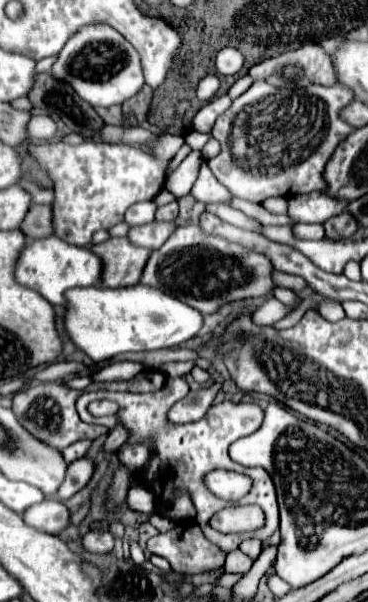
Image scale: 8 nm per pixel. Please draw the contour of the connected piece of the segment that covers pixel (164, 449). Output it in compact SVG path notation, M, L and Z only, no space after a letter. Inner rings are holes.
M175 377L175 379L167 379L167 385L157 391L157 393L113 393L113 391L95 391L95 393L83 393L77 401L77 411L79 411L79 417L85 421L85 423L95 423L95 425L103 425L103 427L117 427L117 423L121 423L123 427L129 427L129 431L133 433L125 443L127 445L135 445L135 443L149 443L149 451L151 451L151 457L149 461L141 467L141 469L129 469L125 467L123 463L119 463L115 475L113 475L113 481L109 485L109 491L107 491L107 501L103 503L103 509L109 511L109 513L117 513L127 497L127 491L131 487L131 483L135 479L139 479L144 485L145 480L148 487L155 483L155 479L158 479L162 483L162 493L159 497L156 497L158 501L163 501L165 504L171 503L173 500L173 492L176 489L183 489L189 493L193 505L195 505L195 511L197 511L197 525L207 531L209 535L209 541L215 543L221 551L225 553L231 553L233 549L237 549L241 545L241 541L245 539L259 539L261 543L267 543L271 539L271 535L275 533L275 529L279 529L279 509L277 509L277 499L275 499L275 485L269 477L269 473L263 469L263 467L255 468L243 468L240 466L231 467L231 457L227 455L227 449L233 441L237 441L239 437L245 437L245 435L251 435L253 431L257 431L263 423L263 409L257 405L257 403L233 403L233 401L223 401L223 403L215 403L209 407L209 411L205 413L203 419L195 421L195 423L185 423L185 425L177 425L177 423L171 423L167 419L167 411L171 409L173 403L177 403L181 397L185 397L185 393L189 391L189 385L183 377ZM95 399L111 399L119 405L119 411L115 415L109 415L109 417L93 417L89 411L87 411L87 405ZM213 469L229 469L229 471L237 471L237 473L243 473L247 477L251 477L253 485L251 485L251 491L239 501L239 505L259 505L263 511L265 511L265 517L267 517L267 523L263 529L259 531L253 531L253 533L237 533L237 535L223 535L223 533L215 533L211 527L209 527L209 519L215 511L223 509L223 507L229 507L229 505L235 505L231 501L223 501L219 499L217 495L213 495L205 483L203 483L203 477L213 471Z

